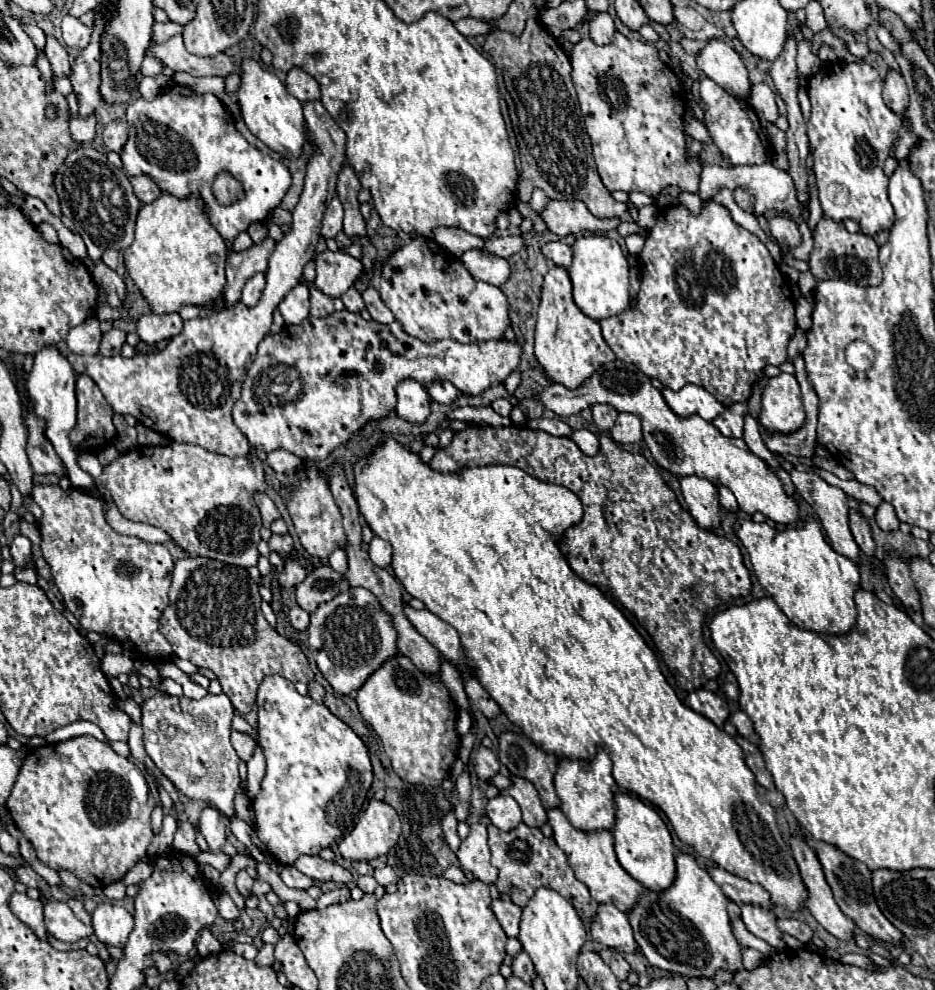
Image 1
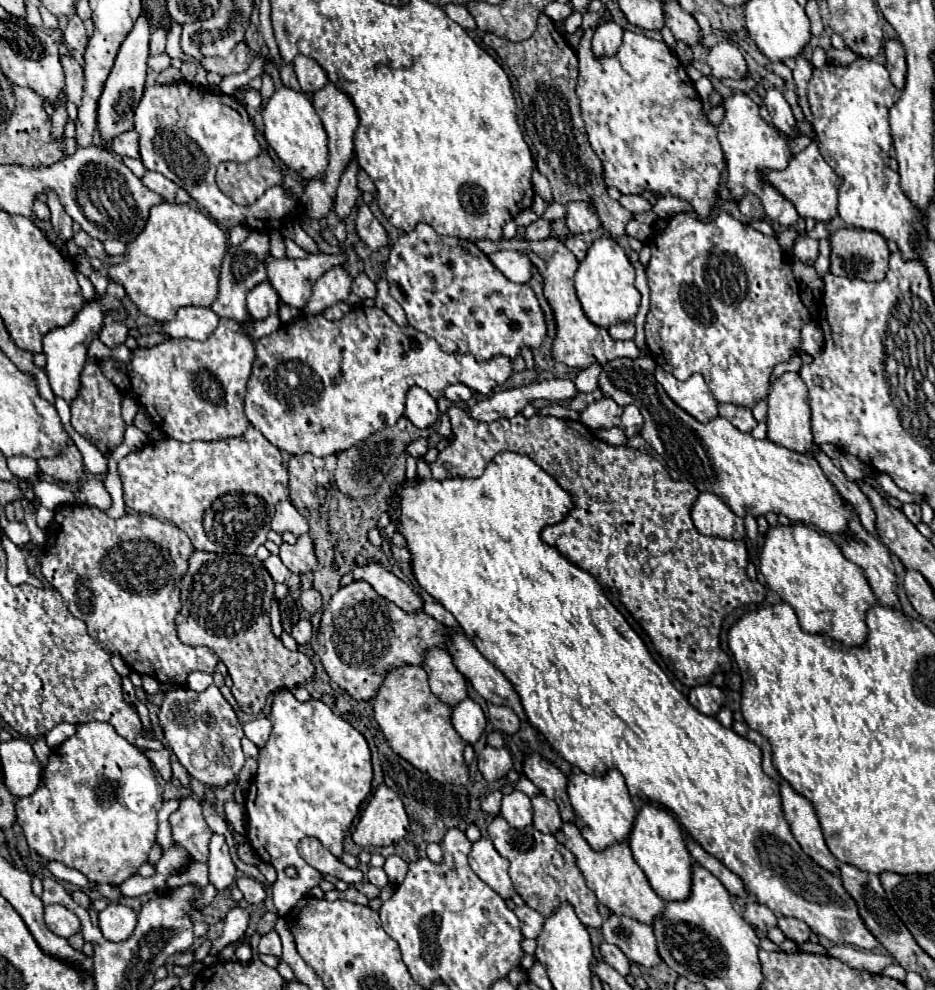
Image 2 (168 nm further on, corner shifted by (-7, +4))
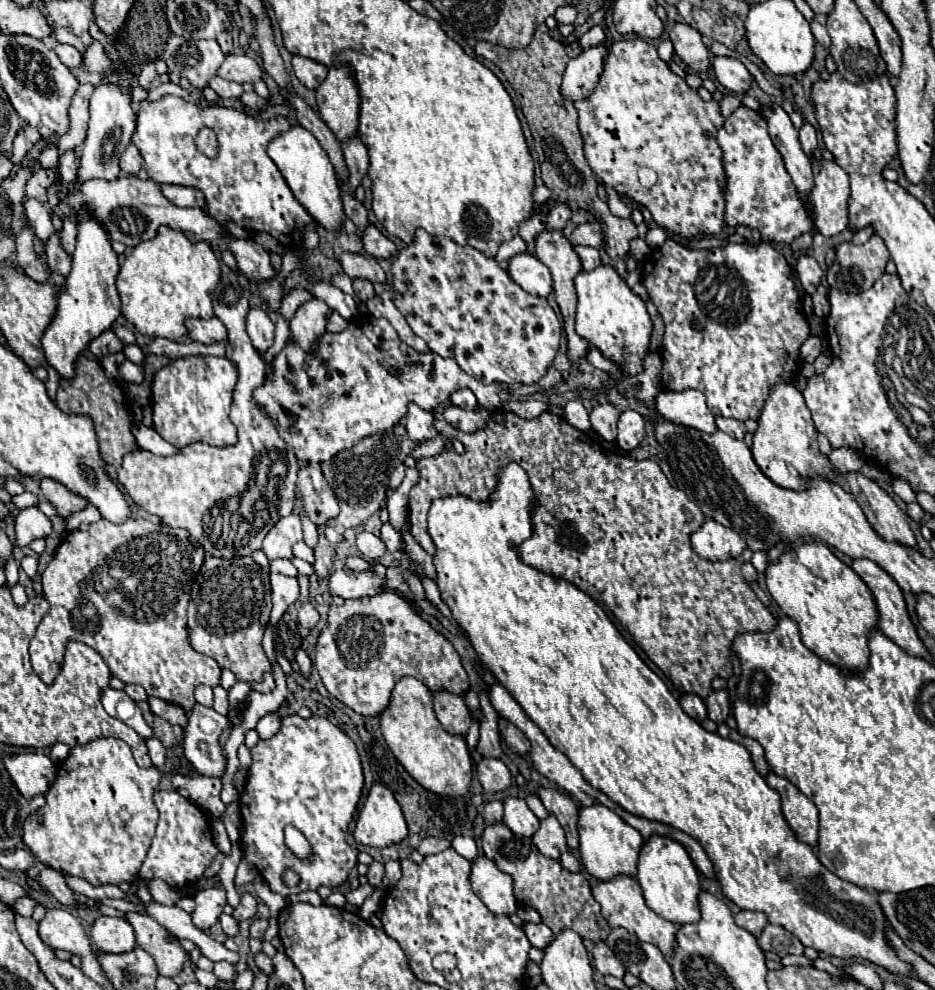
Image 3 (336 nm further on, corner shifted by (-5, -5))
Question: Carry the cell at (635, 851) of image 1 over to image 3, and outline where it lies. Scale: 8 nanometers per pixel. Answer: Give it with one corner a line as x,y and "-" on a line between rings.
660,835
650,837
640,851
636,879
644,891
646,905
666,921
676,925
686,925
686,923
696,923
700,919
700,909
698,909
700,875
690,855
680,843

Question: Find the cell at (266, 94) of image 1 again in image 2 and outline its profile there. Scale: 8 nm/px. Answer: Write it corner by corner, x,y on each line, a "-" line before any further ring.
288,86
276,88
274,94
268,98
268,102
264,104
262,124
264,124
264,136
268,144
274,148
278,158
288,168
294,168
306,180
324,174
328,164
326,132
312,102
302,92
296,92

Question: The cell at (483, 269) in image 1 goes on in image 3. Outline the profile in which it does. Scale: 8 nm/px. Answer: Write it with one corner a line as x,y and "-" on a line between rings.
530,253
512,257
508,273
530,295
548,297
552,293
552,277
550,277
548,267

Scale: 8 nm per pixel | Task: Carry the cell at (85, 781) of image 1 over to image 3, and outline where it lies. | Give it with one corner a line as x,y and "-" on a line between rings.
106,737
78,745
72,749
70,757
58,765
58,777
44,795
46,805
26,819
24,843
30,847
38,861
52,869
62,869
64,873
82,877
92,885
118,885
122,881
132,883
138,875
138,867
142,867
146,859
156,831
158,809
154,807
152,795
160,779
160,769
142,769
134,763
132,751
126,743
122,743
122,739

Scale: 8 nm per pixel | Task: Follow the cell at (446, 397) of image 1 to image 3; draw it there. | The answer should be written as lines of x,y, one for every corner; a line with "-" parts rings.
458,389
450,399
452,399
454,405
458,405
458,407
462,407
462,409
472,409
472,411
476,411
476,409
480,407
478,401
476,401
476,397
474,397
474,393
472,393
470,389

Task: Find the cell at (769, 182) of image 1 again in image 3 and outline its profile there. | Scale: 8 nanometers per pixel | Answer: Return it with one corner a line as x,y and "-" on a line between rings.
814,159
814,191
810,207
814,211
814,229
824,237
840,235
848,229
850,177
834,161

